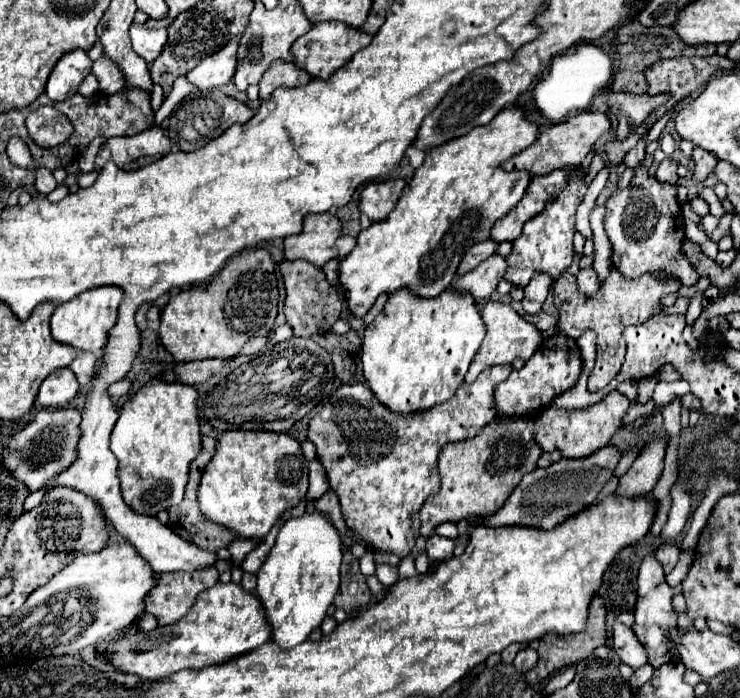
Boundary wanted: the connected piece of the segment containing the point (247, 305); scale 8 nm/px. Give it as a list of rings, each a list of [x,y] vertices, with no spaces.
[[[244,250],[206,284],[192,286],[168,300],[160,312],[160,344],[172,354],[174,362],[234,358],[254,336],[268,336],[274,328],[278,288],[274,262],[268,250]]]

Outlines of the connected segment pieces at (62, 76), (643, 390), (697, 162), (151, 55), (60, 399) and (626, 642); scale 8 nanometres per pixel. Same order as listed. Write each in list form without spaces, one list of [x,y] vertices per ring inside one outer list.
[[[72,50],[64,54],[58,64],[54,64],[52,74],[46,82],[46,94],[54,100],[66,100],[76,94],[80,82],[90,74],[92,60],[84,50]]]
[[[656,377],[643,378],[637,382],[637,398],[640,403],[646,403],[652,399],[654,389],[657,384]]]
[[[694,148],[692,152],[692,160],[694,160],[694,182],[704,182],[708,178],[708,174],[714,170],[716,166],[716,156],[712,156],[710,152],[702,150],[702,148]]]
[[[130,26],[130,40],[132,40],[132,50],[146,60],[146,64],[152,64],[154,58],[162,52],[166,44],[166,28],[150,30],[146,26]]]
[[[70,368],[54,370],[40,386],[38,402],[46,408],[66,406],[78,394],[78,380]]]
[[[616,622],[612,630],[612,648],[620,656],[620,660],[634,670],[646,664],[646,650],[640,646],[634,632],[620,622]]]

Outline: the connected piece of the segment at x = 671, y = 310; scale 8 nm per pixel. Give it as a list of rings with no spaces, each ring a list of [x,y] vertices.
[[[678,297],[674,305],[669,307],[663,307],[661,314],[682,314],[685,315],[689,306],[689,300],[685,297]]]

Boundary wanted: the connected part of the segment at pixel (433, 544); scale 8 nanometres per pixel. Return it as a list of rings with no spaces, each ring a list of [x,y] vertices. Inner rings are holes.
[[[432,534],[426,542],[426,554],[432,562],[448,560],[454,554],[454,548],[456,548],[456,542],[452,542],[444,536],[438,536],[438,534]]]

